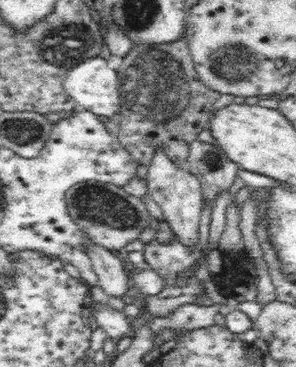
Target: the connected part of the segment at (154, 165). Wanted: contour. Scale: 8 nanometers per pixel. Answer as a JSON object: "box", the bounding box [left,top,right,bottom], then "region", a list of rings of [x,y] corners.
{"box":[145,148,202,247],"region":[[[158,148],[148,165],[145,182],[148,184],[148,195],[163,210],[165,220],[183,245],[193,247],[199,243],[199,222],[202,210],[202,187],[198,177],[189,172],[186,166],[179,166],[169,158],[165,150]]]}

